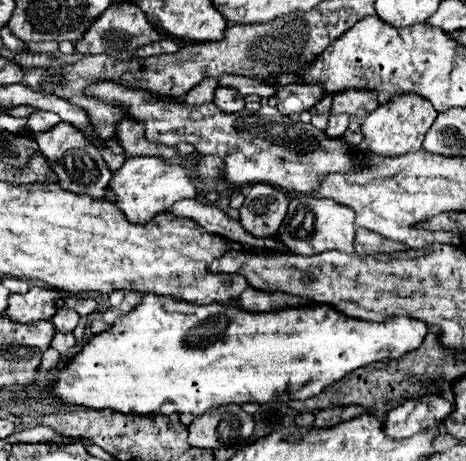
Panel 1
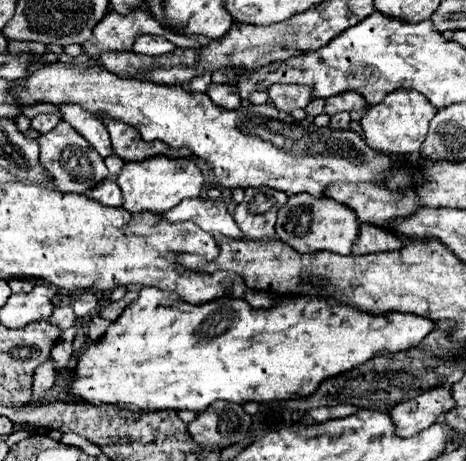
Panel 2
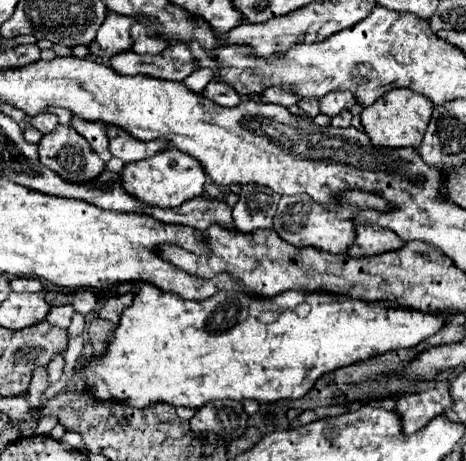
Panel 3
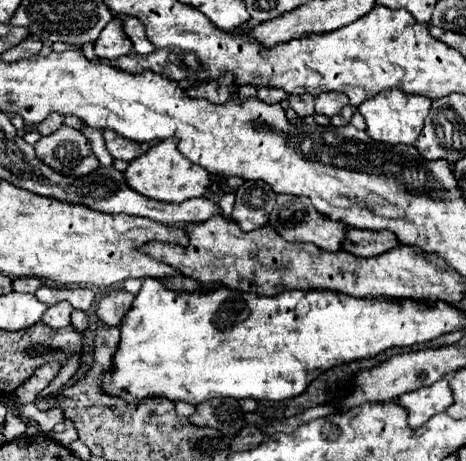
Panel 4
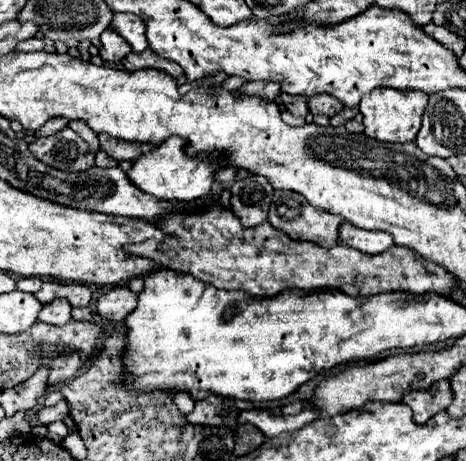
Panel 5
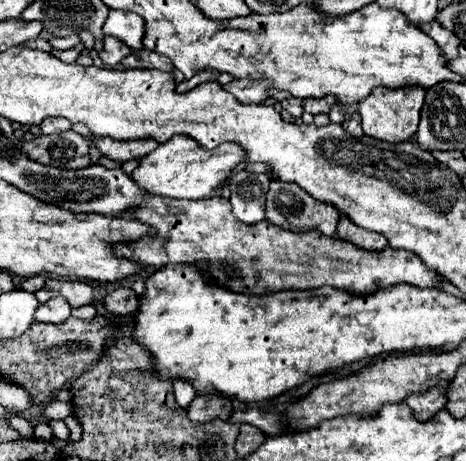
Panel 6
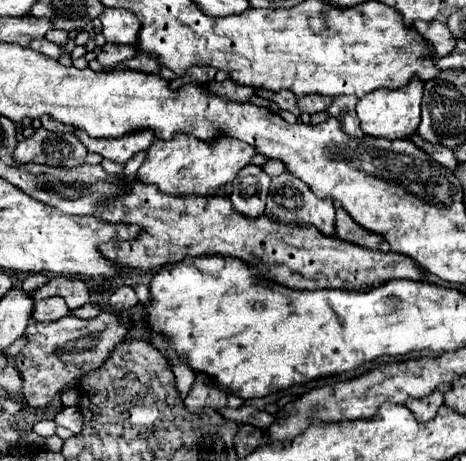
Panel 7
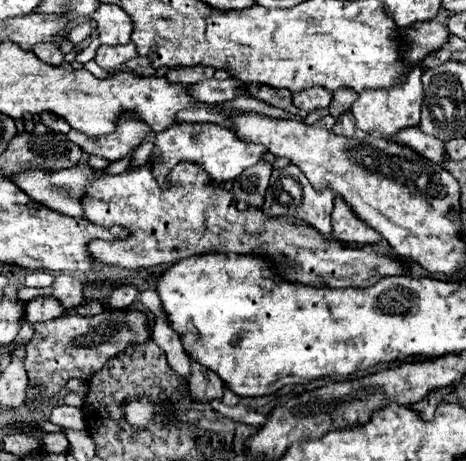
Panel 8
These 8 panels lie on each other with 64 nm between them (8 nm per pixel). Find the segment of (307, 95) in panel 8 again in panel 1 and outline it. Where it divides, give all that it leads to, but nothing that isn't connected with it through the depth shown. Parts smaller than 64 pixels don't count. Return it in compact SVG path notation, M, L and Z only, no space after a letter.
M350 88L350 90L334 94L332 114L348 114L348 116L362 118L362 116L370 114L372 110L376 110L376 106L378 106L376 92Z

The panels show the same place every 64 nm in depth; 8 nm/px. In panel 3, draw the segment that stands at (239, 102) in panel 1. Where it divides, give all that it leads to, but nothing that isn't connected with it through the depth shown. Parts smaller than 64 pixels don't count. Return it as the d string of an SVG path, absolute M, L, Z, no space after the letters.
M220 80L208 82L208 86L204 88L204 94L206 94L212 102L216 102L216 104L220 104L220 106L234 106L234 104L240 102L240 94L238 94L230 84L220 82Z

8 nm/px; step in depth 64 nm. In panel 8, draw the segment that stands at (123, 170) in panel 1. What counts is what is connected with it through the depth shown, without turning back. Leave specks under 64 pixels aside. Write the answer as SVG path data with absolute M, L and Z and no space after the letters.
M176 124L170 130L156 134L154 150L152 150L152 176L160 184L160 188L170 188L172 182L168 180L170 170L182 162L194 162L202 166L202 170L210 176L212 184L228 182L240 176L240 172L260 160L264 148L260 144L248 144L244 140L236 140L230 128L220 128L218 124Z

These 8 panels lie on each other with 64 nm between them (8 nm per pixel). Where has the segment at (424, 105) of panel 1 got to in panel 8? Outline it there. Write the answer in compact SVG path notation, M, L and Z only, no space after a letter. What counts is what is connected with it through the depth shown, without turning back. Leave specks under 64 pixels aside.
M414 66L408 76L406 82L392 86L392 88L380 88L380 90L364 90L358 100L352 104L352 112L356 118L356 126L364 132L378 132L382 136L394 136L404 128L412 128L418 126L420 122L420 104L422 104L422 82L420 82L422 70L418 66Z

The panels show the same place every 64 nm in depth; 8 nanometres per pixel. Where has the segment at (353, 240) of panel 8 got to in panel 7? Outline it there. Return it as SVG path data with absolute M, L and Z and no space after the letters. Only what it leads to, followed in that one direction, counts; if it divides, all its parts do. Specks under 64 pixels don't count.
M342 208L336 210L336 236L362 248L376 248L384 240L382 236L376 236L374 232L356 226L356 222L348 216L348 212L342 212Z

